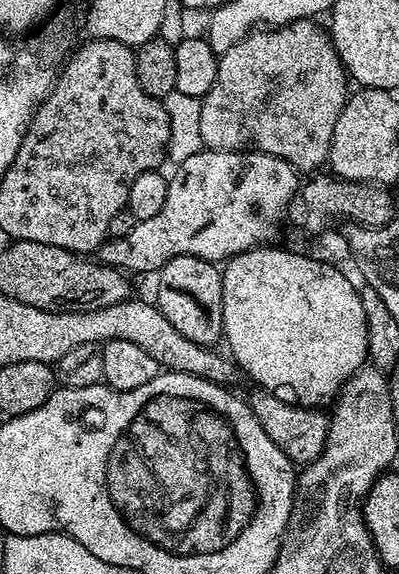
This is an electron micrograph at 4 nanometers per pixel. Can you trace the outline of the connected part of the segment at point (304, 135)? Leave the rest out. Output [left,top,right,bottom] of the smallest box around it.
[199,18,351,173]

